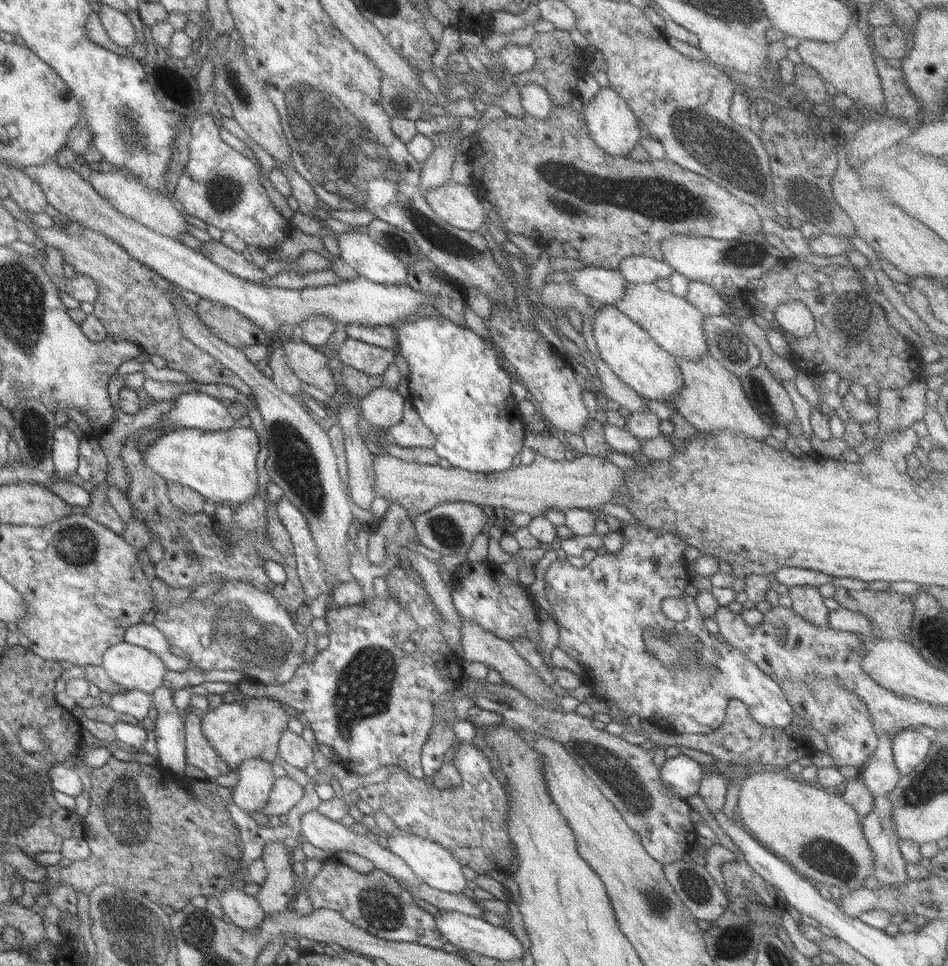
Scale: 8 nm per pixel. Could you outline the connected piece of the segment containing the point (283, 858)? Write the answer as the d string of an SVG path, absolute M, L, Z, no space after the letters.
M267 840L262 848L266 877L253 897L264 910L264 916L274 915L289 908L292 897L297 893L297 877L289 865L289 849L282 842Z

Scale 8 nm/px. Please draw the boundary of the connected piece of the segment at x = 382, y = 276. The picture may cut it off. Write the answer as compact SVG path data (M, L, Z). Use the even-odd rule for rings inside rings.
M352 230L338 234L335 240L339 248L336 257L345 266L351 266L357 277L384 286L406 285L407 266L377 242L369 240L367 234Z

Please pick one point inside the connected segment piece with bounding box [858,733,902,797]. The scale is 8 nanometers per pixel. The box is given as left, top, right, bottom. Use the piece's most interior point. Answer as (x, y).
(878, 774)

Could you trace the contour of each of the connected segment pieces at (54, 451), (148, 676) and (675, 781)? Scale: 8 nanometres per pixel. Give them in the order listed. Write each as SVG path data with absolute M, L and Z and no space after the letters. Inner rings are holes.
M65 424L56 427L52 434L51 458L54 471L59 476L69 477L78 463L77 436Z
M119 641L103 652L100 667L124 690L137 690L147 695L162 686L166 674L166 668L156 654L125 641Z
M679 755L666 759L657 772L663 786L667 784L676 797L685 800L698 792L706 768L687 756Z

